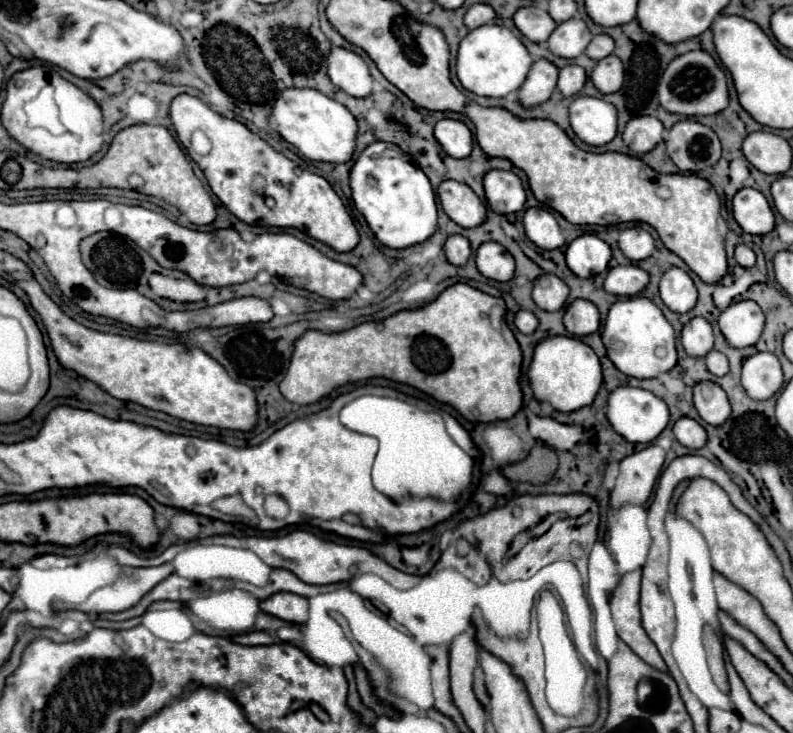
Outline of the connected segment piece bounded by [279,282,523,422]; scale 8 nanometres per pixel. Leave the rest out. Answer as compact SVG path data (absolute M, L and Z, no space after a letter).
M453 284L439 294L437 300L417 310L397 312L381 322L365 322L345 332L325 334L319 330L307 330L293 348L291 364L283 382L279 384L281 394L295 404L313 404L333 392L337 386L373 376L383 376L395 382L411 384L421 392L433 396L437 402L453 406L469 422L497 422L509 420L521 408L521 348L507 324L493 328L489 322L489 310L499 302L469 284Z

